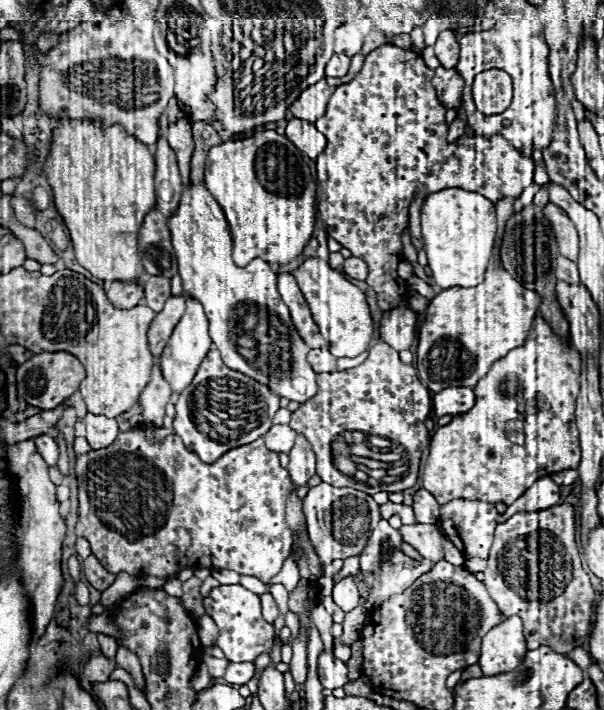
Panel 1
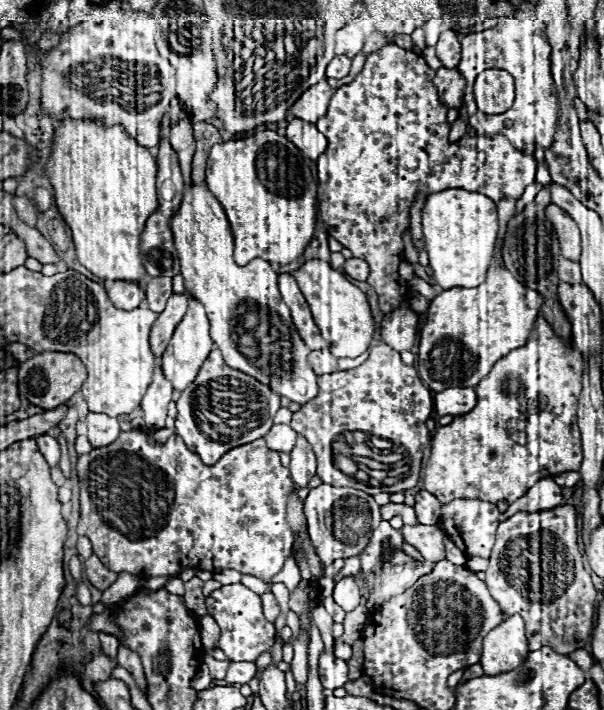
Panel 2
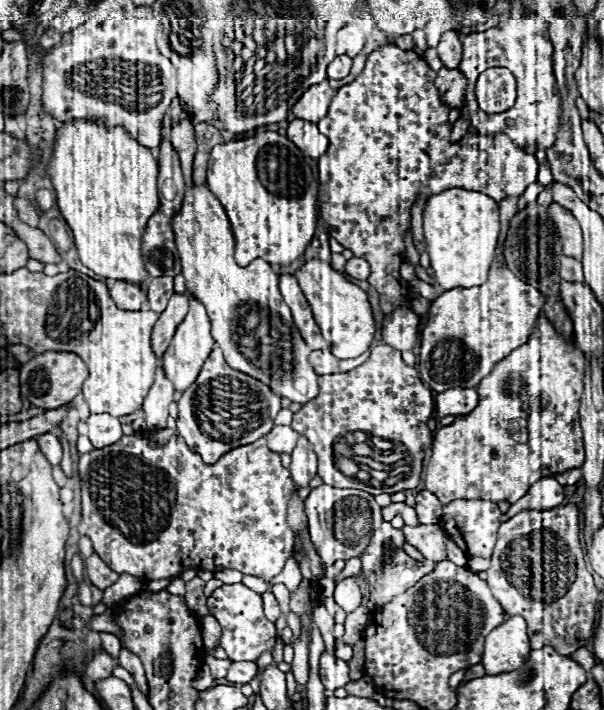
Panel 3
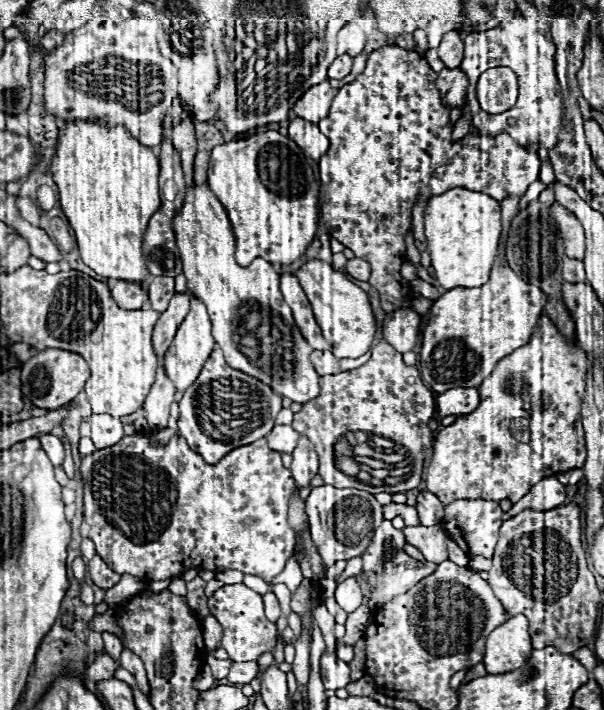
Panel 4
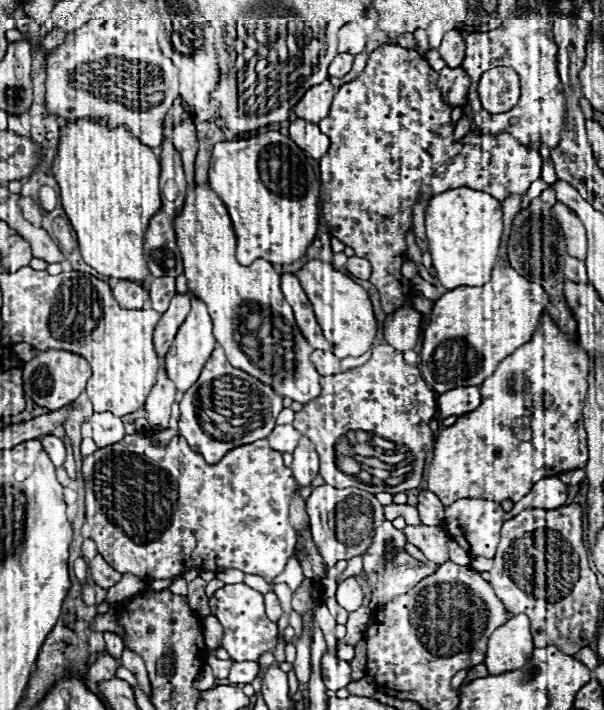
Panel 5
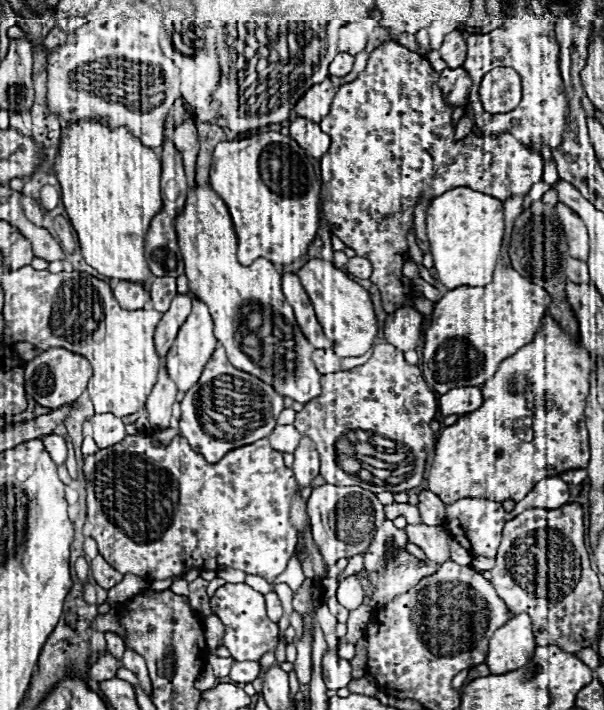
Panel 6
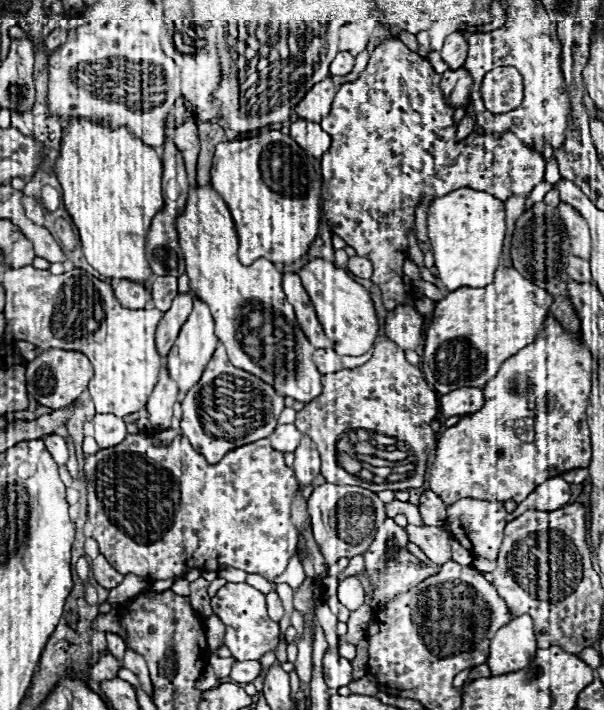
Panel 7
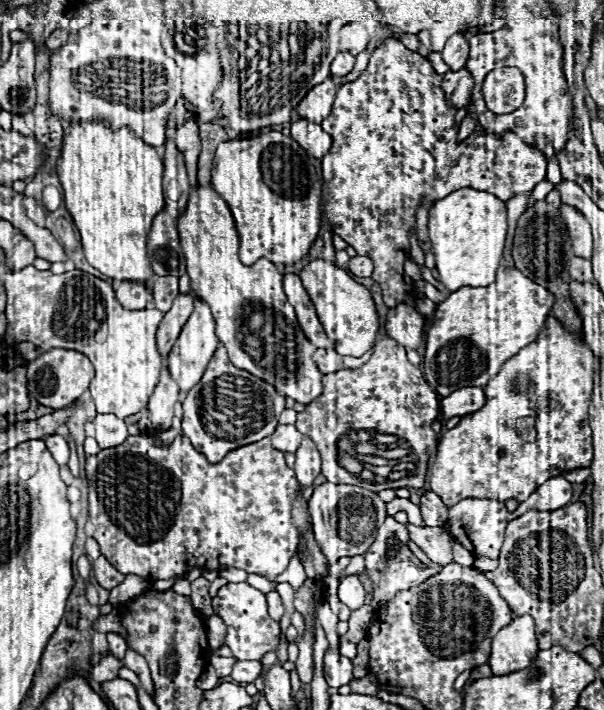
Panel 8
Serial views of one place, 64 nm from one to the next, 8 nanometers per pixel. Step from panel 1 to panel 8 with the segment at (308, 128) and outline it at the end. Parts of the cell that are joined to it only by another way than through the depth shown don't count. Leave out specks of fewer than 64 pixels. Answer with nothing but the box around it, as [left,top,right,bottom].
[289,120,332,158]

